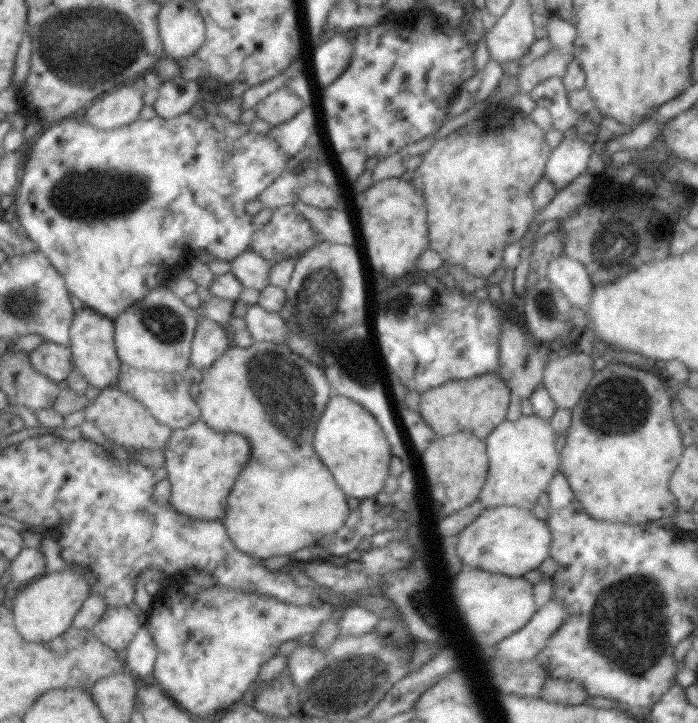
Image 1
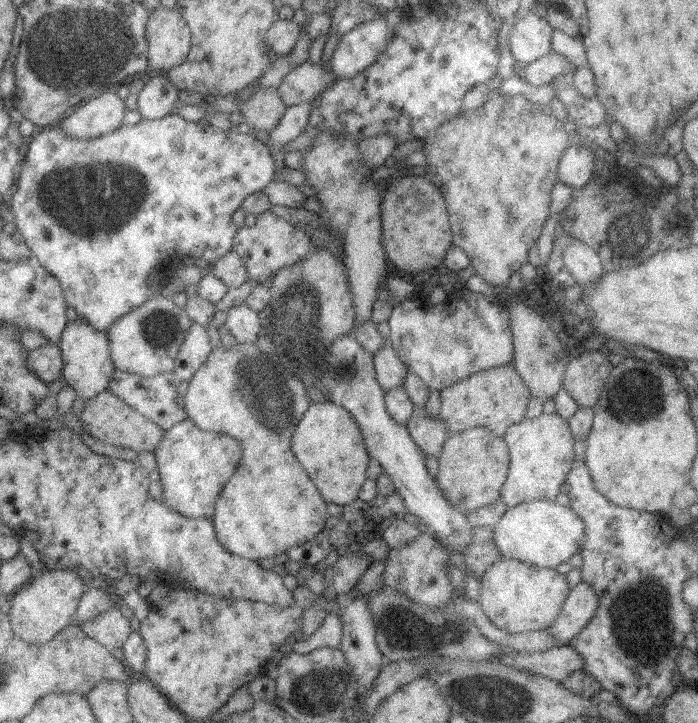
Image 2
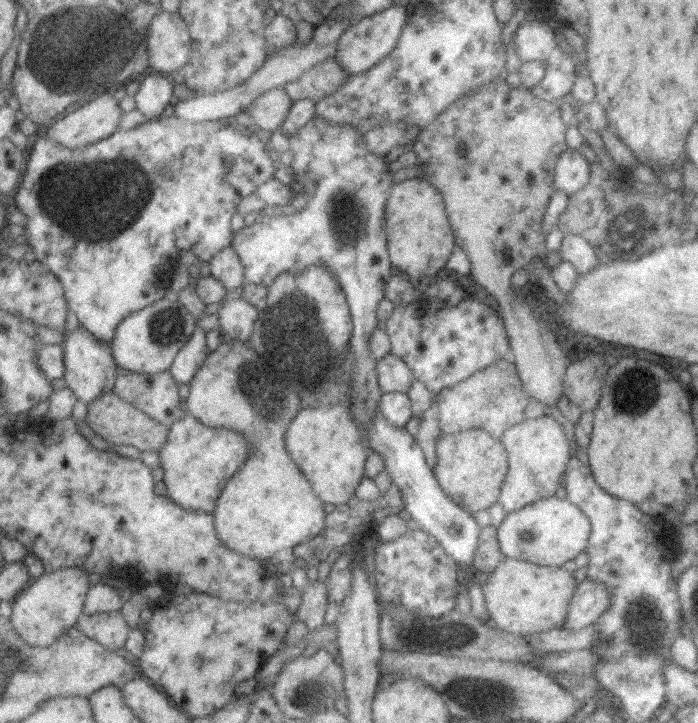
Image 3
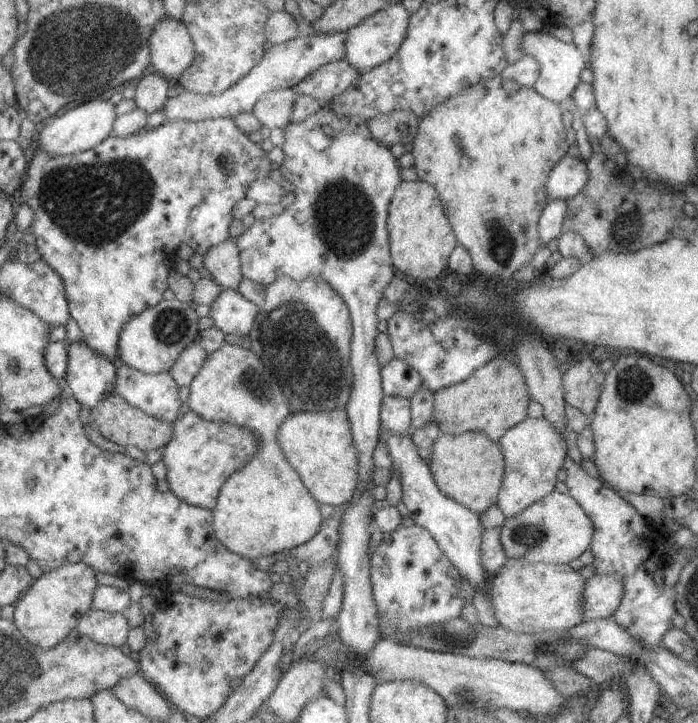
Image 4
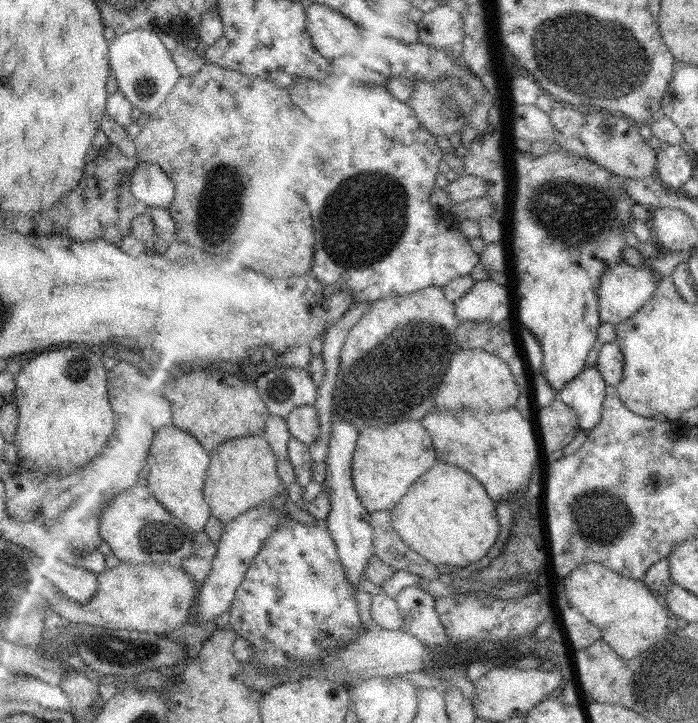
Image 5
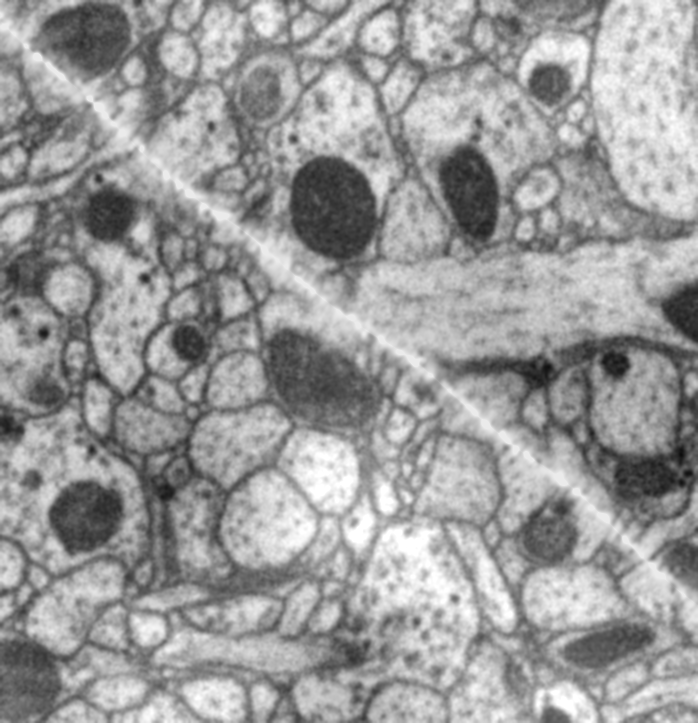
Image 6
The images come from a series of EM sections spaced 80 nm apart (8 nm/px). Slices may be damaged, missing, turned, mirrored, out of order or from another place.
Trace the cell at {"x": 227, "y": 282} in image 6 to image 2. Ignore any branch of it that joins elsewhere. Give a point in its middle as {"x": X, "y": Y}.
{"x": 245, "y": 326}

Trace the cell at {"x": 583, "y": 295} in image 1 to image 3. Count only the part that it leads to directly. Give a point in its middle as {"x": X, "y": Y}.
{"x": 574, "y": 249}

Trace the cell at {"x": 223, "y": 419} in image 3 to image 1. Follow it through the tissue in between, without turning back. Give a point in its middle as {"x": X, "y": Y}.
{"x": 284, "y": 500}

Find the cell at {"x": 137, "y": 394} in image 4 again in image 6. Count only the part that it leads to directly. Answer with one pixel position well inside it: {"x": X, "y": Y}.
{"x": 164, "y": 395}

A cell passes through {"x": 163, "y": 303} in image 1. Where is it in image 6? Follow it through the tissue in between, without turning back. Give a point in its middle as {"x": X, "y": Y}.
{"x": 175, "y": 347}

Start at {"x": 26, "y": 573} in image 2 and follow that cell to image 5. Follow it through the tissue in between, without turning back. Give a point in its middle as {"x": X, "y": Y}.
{"x": 685, "y": 605}

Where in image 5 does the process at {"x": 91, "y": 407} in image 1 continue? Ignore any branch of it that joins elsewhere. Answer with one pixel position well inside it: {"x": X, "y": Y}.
{"x": 553, "y": 429}

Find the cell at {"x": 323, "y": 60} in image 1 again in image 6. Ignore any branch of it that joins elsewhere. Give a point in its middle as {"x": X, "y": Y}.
{"x": 379, "y": 36}

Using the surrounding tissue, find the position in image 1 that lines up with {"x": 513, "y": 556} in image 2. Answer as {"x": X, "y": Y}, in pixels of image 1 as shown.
{"x": 481, "y": 565}

